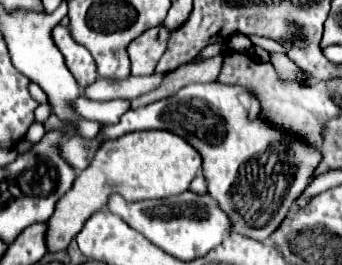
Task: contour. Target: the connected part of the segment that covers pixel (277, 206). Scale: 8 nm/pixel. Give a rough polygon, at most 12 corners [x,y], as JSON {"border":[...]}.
{"border":[[190,84],[62,154],[170,130],[204,160],[232,232],[270,238],[320,150],[262,118],[256,94]]}

